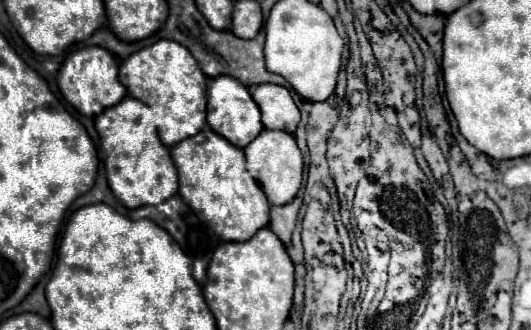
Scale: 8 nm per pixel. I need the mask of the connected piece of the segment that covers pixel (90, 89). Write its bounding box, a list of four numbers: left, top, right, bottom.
[57,45,127,117]

